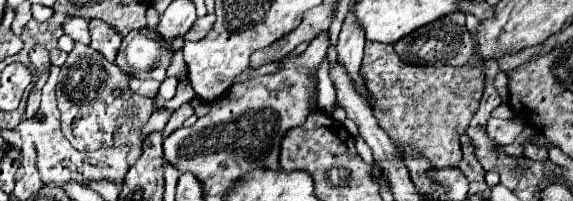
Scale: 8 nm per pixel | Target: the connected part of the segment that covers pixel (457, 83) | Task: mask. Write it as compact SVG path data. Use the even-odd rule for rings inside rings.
M367 41L359 75L371 95L371 107L379 119L379 127L383 127L383 131L391 137L397 151L399 145L413 145L433 169L459 167L463 157L459 137L465 133L473 113L477 111L483 93L483 71L479 65L407 65L399 59L393 45Z

